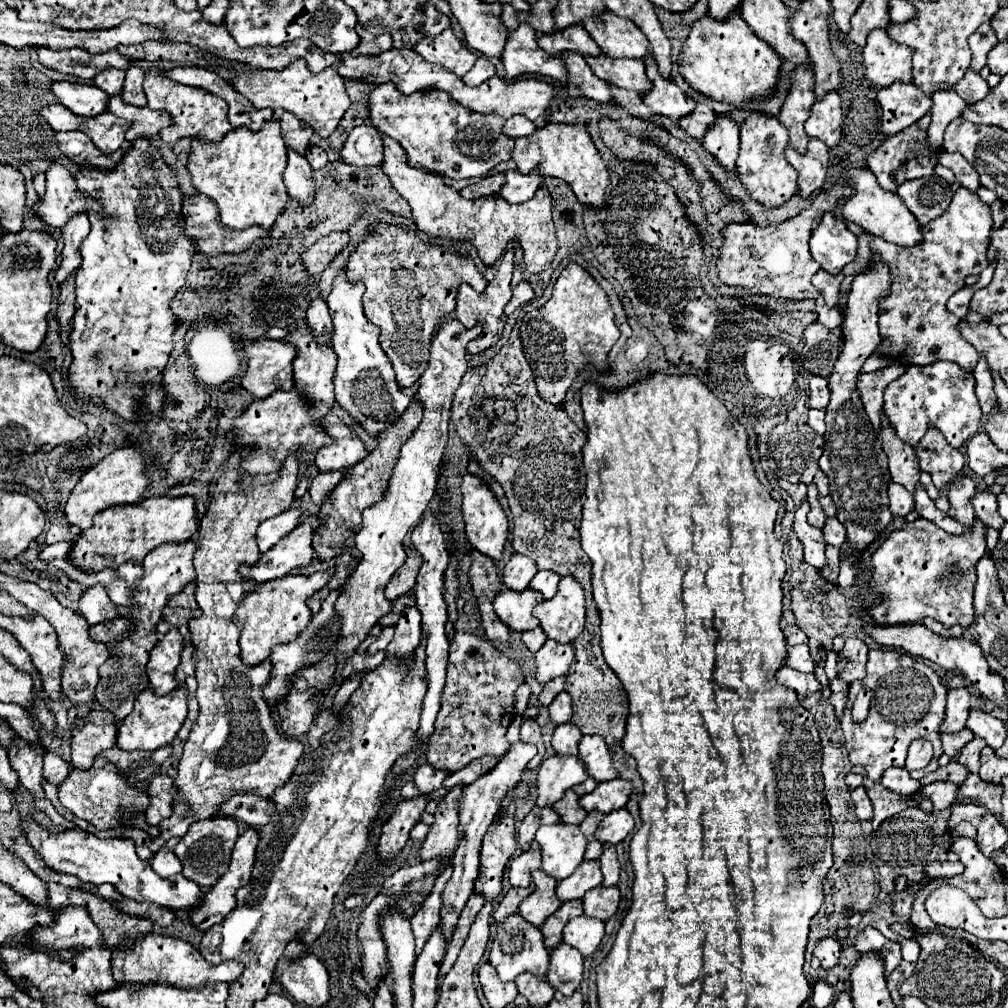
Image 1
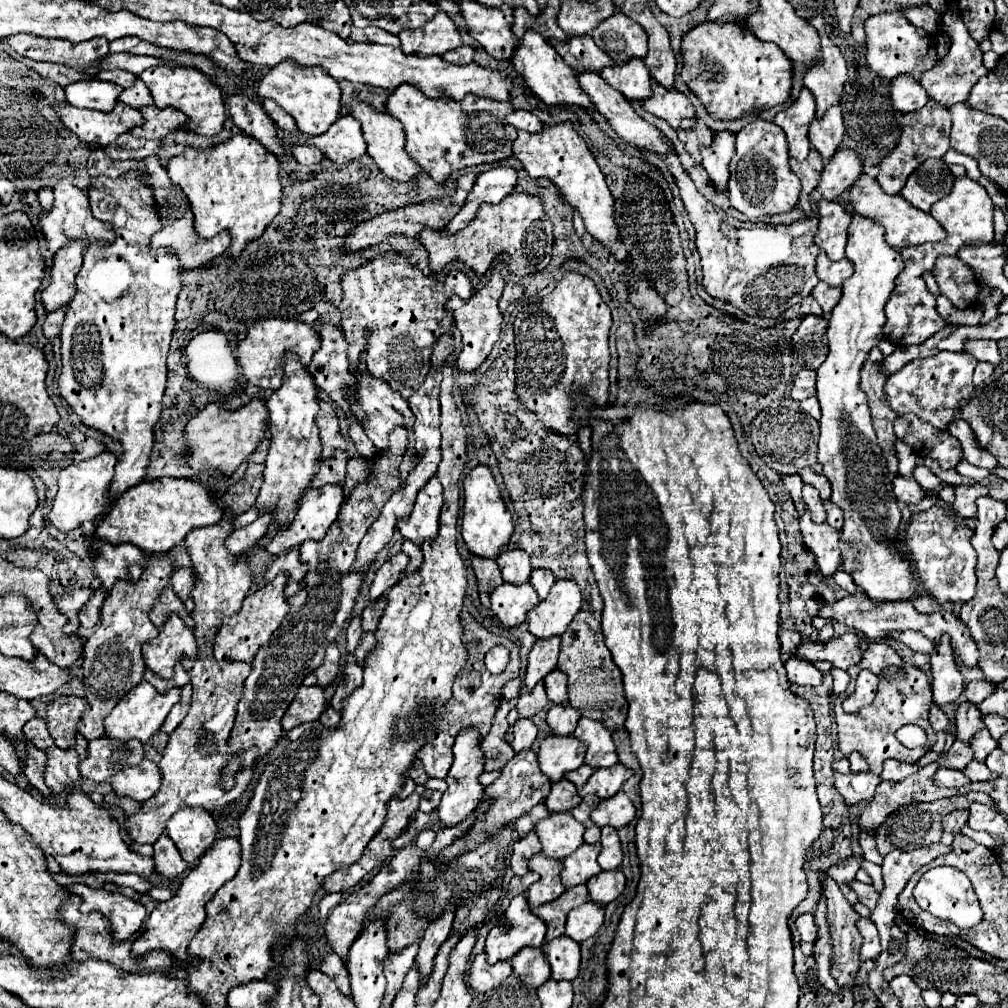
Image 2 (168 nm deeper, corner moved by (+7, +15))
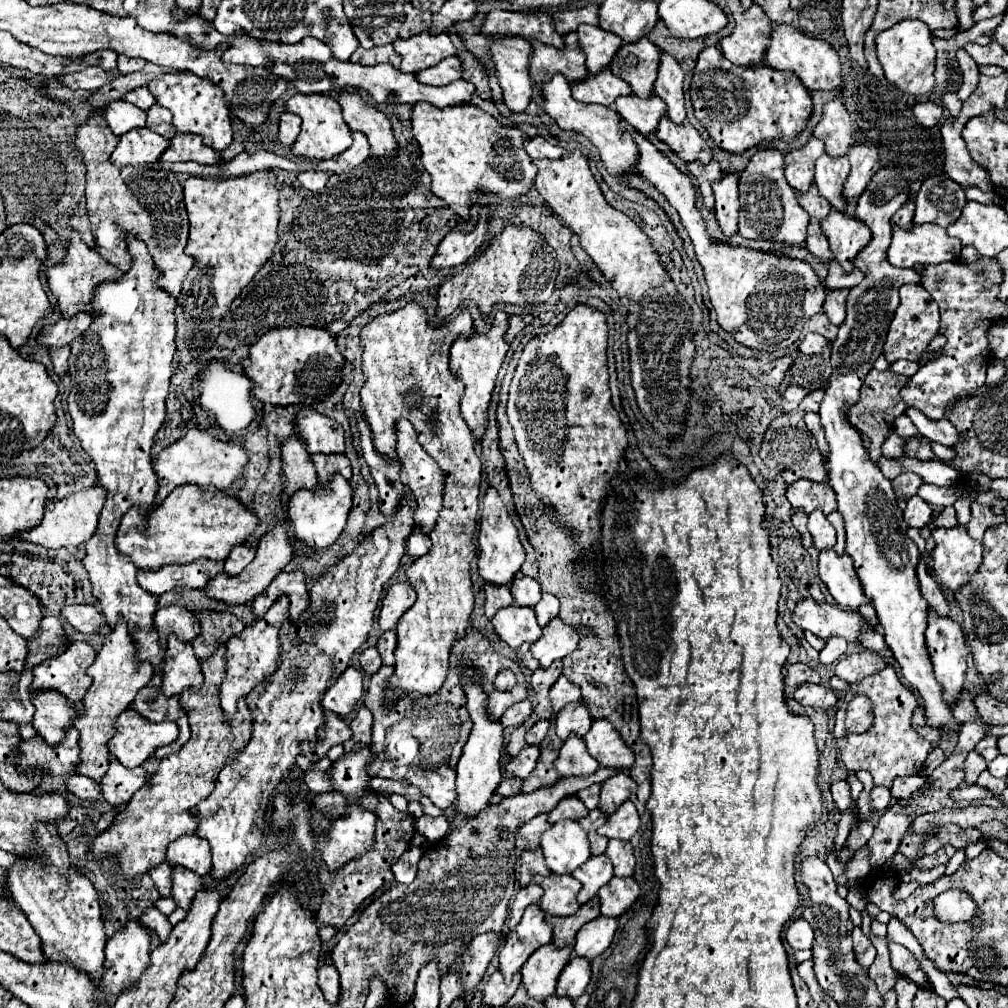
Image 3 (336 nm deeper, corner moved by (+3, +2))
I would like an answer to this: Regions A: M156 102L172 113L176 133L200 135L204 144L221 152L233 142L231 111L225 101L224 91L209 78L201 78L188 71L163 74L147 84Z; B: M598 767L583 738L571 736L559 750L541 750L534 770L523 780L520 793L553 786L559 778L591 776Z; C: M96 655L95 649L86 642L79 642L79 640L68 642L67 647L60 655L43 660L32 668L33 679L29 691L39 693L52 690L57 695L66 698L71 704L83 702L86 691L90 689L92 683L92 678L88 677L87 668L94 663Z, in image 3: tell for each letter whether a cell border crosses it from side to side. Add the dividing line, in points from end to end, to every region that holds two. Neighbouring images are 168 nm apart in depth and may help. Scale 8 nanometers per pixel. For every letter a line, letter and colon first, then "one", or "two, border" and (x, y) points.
A: one
B: two, border (559, 750), (552, 763), (552, 768), (559, 777)
C: one

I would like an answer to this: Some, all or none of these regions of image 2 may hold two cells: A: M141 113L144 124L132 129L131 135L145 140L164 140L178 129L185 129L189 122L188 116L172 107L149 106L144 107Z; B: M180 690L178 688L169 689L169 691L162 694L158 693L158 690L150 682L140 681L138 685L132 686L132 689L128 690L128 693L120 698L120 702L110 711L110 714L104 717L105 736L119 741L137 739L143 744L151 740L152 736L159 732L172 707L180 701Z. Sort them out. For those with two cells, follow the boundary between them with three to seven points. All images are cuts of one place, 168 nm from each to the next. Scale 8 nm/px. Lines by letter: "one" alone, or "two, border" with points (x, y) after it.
A: one
B: one

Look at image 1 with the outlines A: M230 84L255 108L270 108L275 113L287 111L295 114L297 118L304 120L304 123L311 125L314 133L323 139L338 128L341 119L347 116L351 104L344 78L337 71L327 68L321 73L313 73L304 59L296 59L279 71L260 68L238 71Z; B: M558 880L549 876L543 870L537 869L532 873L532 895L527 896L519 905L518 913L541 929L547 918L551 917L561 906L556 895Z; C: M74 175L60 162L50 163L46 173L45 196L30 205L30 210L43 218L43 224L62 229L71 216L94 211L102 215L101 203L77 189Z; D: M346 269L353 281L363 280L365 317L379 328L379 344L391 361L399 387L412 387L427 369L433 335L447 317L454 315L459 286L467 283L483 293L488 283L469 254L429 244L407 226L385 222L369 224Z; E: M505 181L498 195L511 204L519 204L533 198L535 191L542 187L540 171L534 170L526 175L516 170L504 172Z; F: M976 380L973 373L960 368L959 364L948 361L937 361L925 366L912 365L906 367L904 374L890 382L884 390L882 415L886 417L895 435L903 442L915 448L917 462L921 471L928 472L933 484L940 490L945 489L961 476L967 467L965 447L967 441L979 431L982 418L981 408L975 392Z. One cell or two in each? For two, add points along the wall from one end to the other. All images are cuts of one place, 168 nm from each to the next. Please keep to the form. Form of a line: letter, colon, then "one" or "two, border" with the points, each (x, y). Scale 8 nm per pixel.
A: one
B: one
C: one
D: one
E: one
F: two, border (915, 447), (924, 431), (931, 425), (942, 434), (952, 447), (962, 450)

